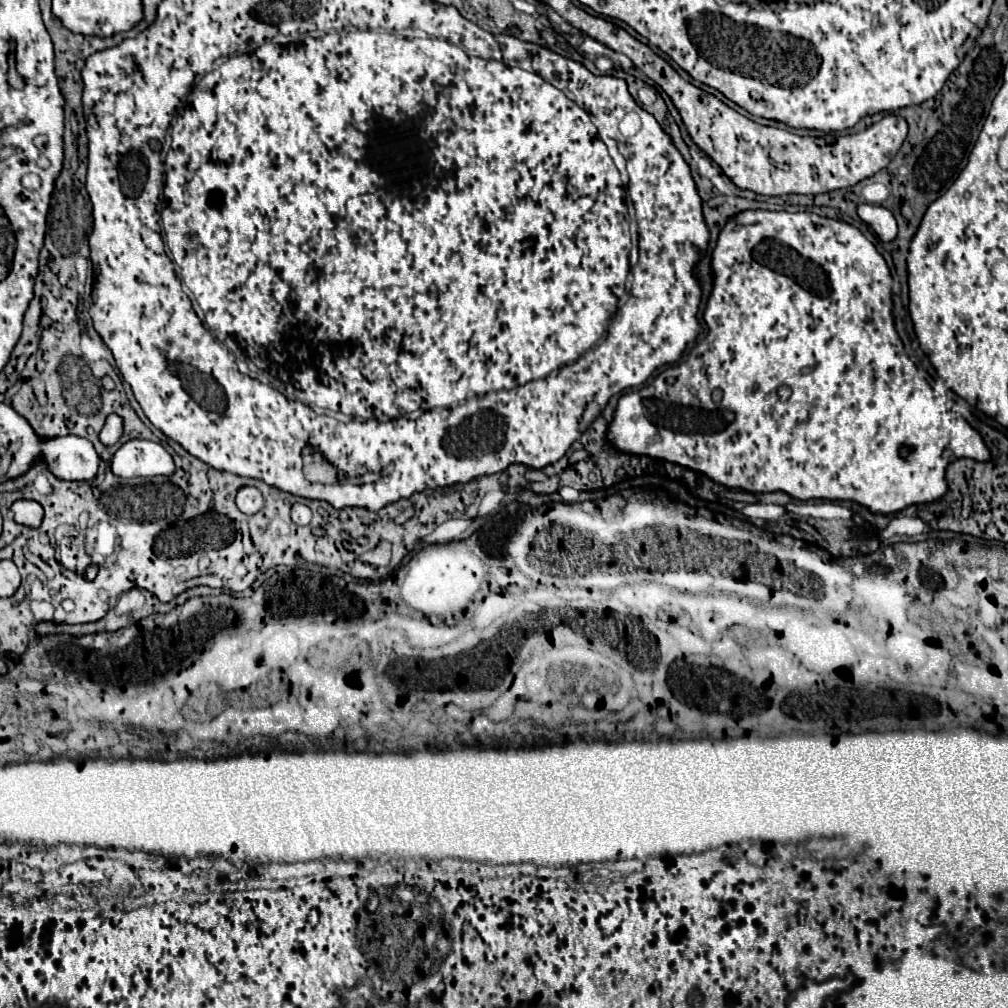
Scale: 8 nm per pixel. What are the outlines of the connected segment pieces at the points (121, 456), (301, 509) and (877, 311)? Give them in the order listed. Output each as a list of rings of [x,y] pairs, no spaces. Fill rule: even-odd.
[[[129,440],[113,454],[111,472],[121,478],[159,476],[159,474],[169,476],[175,472],[175,464],[171,454],[159,442]]]
[[[293,504],[291,508],[291,518],[299,526],[307,526],[311,522],[311,510],[305,504]]]
[[[747,210],[731,218],[721,230],[717,248],[713,250],[711,266],[715,272],[715,286],[713,286],[713,292],[707,300],[707,308],[703,314],[709,326],[709,334],[691,350],[691,354],[687,356],[683,364],[663,370],[649,386],[623,394],[615,410],[615,418],[607,432],[607,438],[621,452],[639,454],[639,456],[647,454],[653,458],[677,462],[691,470],[703,472],[711,480],[723,486],[729,486],[729,488],[741,488],[747,492],[781,490],[797,500],[811,500],[811,498],[825,498],[825,500],[837,500],[837,502],[847,500],[847,502],[857,502],[877,514],[893,514],[911,504],[939,500],[947,492],[945,468],[951,456],[973,458],[979,462],[985,462],[991,458],[979,432],[973,430],[961,414],[957,414],[957,404],[960,404],[961,400],[952,399],[947,395],[944,395],[943,400],[943,396],[935,394],[929,382],[917,374],[915,364],[905,354],[903,342],[899,340],[895,326],[893,326],[889,268],[883,256],[877,252],[877,248],[855,226],[839,222],[839,220],[823,218],[813,212],[789,214],[789,212],[769,212],[769,210]],[[717,388],[723,392],[719,402],[713,400],[713,392]],[[901,446],[911,448],[905,458],[899,454]]]

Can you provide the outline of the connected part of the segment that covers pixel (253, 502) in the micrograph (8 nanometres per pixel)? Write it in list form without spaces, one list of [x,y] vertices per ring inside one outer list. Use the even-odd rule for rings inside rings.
[[[241,488],[237,494],[237,506],[245,514],[255,514],[265,506],[265,500],[257,488]]]

